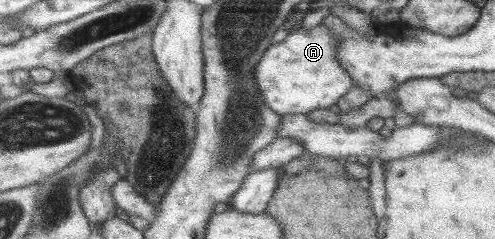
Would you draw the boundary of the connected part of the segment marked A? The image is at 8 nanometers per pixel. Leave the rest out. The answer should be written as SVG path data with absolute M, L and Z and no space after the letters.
M321 24L309 30L299 28L282 42L271 46L255 70L255 81L264 96L264 101L281 115L308 114L313 109L327 109L331 104L335 104L338 98L355 84L351 81L351 76L347 75L347 71L343 71L336 61L334 54L337 52L337 46L339 41Z

